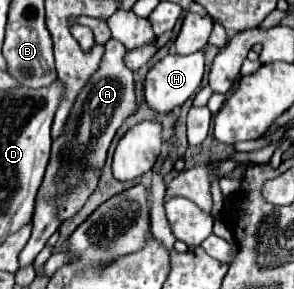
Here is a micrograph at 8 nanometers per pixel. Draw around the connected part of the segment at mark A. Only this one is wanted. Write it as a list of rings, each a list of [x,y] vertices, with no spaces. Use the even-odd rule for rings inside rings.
[[[108,40],[104,44],[104,56],[100,60],[98,72],[90,78],[86,88],[76,98],[76,104],[72,108],[64,134],[56,142],[52,142],[50,164],[46,168],[46,176],[44,176],[44,182],[40,186],[38,200],[36,200],[36,212],[32,218],[34,230],[32,230],[28,244],[20,252],[20,268],[26,268],[34,262],[38,252],[44,248],[46,240],[60,226],[60,220],[56,216],[54,198],[66,194],[74,184],[78,184],[86,166],[98,166],[98,168],[104,166],[106,152],[108,152],[108,146],[110,146],[116,130],[134,110],[134,74],[122,62],[124,52],[126,52],[126,48],[118,40]]]

